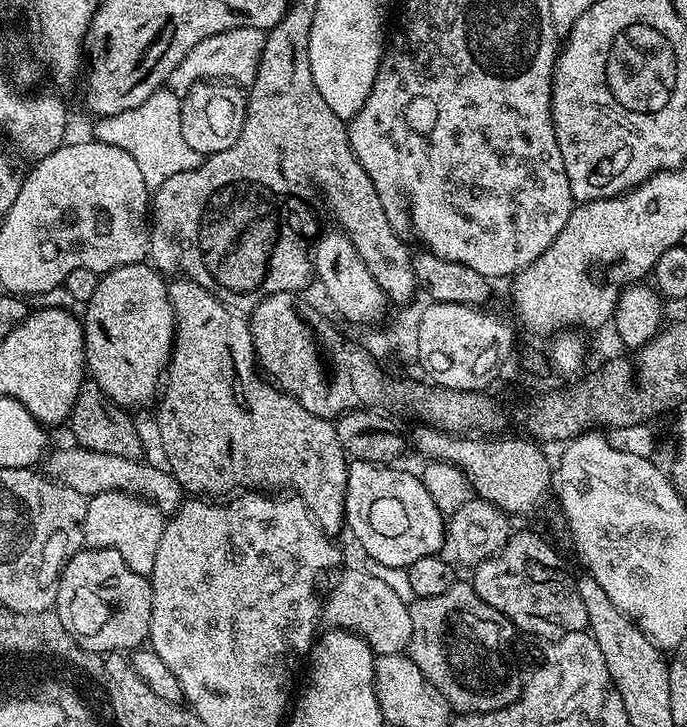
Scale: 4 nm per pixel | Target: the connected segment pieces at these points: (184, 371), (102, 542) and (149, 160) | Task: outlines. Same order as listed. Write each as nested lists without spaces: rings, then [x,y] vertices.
[[[183,278],[173,280],[176,281],[171,281],[168,284],[168,297],[172,303],[174,318],[176,319],[176,337],[172,343],[172,359],[168,361],[166,383],[159,393],[158,403],[155,405],[155,408],[157,408],[154,411],[158,428],[162,432],[163,449],[166,450],[167,461],[170,462],[172,467],[172,477],[180,483],[181,489],[185,493],[191,494],[196,498],[224,498],[240,489],[291,490],[301,500],[304,500],[306,506],[312,511],[316,521],[318,521],[325,532],[336,534],[339,528],[343,529],[345,527],[346,484],[350,462],[347,453],[338,441],[335,423],[310,414],[310,410],[302,407],[294,397],[286,392],[281,392],[275,384],[269,382],[261,375],[256,362],[256,351],[252,349],[252,330],[249,321],[243,315],[237,314],[233,309],[226,307],[221,300],[216,300],[214,294],[202,290],[202,286],[198,286],[198,282]]]
[[[99,492],[86,506],[84,542],[90,548],[118,550],[130,570],[151,577],[154,554],[158,554],[158,542],[162,542],[165,523],[165,513],[159,512],[143,496],[132,496],[128,492]]]
[[[165,86],[159,88],[146,102],[134,106],[134,110],[122,110],[122,114],[103,116],[95,121],[90,132],[91,139],[116,146],[118,150],[126,150],[138,170],[142,170],[142,178],[150,190],[155,190],[166,182],[173,174],[182,174],[186,170],[194,170],[200,164],[201,153],[194,151],[182,138],[182,118],[180,117],[181,97]]]

